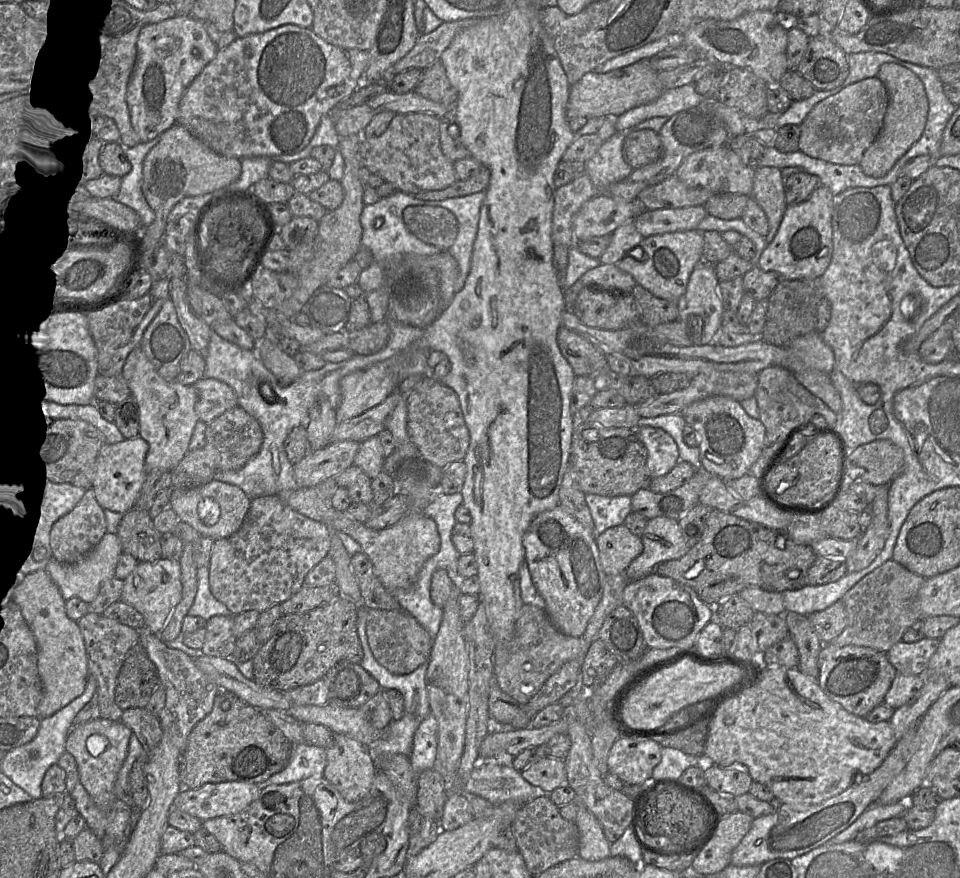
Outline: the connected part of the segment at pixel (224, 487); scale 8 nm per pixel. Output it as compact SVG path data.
M213 480L199 487L172 489L169 506L179 521L192 526L201 536L216 540L231 536L241 527L251 500L239 487Z

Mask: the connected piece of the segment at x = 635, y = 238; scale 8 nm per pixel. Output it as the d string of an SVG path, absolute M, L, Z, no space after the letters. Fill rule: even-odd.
M633 221L624 223L618 227L611 235L611 241L604 253L598 258L602 264L616 264L628 252L633 257L630 250L638 247L644 237L638 232Z

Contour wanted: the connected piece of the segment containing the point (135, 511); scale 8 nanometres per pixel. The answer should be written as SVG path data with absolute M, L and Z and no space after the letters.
M133 508L122 515L116 535L121 542L122 551L138 562L154 562L162 558L161 534L156 530L147 508Z

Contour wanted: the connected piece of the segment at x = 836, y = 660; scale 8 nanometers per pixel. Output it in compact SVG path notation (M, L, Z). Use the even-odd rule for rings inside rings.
M824 644L818 657L818 683L825 694L848 712L865 717L884 702L884 697L897 675L886 653L871 648Z

